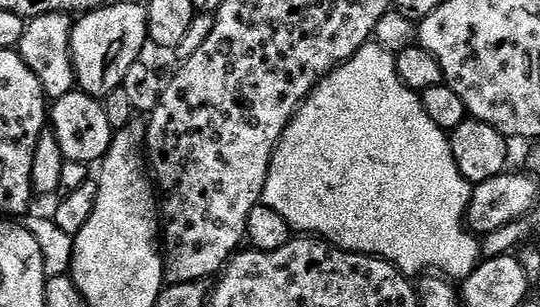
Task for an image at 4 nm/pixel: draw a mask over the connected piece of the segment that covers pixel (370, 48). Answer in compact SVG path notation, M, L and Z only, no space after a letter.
M372 41L365 44L352 59L339 64L330 75L326 75L291 118L291 124L283 130L283 136L275 146L275 156L271 158L271 168L267 174L261 203L262 206L281 213L281 217L285 217L287 224L296 232L318 237L343 251L356 251L358 255L375 255L386 263L394 263L397 270L408 277L419 277L424 273L435 272L451 281L456 281L455 279L464 281L474 273L481 262L480 240L465 226L471 188L472 184L467 182L461 169L457 169L448 132L442 131L435 124L433 117L425 113L422 98L401 81L397 73L395 55Z

